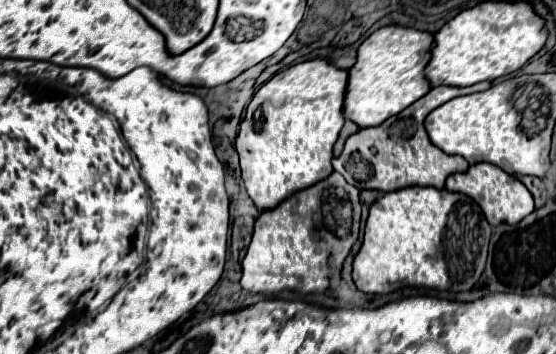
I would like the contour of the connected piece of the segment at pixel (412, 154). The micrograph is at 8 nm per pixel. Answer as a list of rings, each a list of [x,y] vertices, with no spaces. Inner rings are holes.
[[[475,83],[471,87],[433,87],[425,97],[409,105],[409,109],[403,109],[397,117],[389,117],[385,125],[373,127],[373,129],[361,129],[359,133],[351,135],[345,143],[343,153],[333,159],[333,169],[345,177],[353,187],[357,189],[377,189],[377,191],[397,191],[413,185],[423,187],[435,187],[443,189],[445,179],[453,173],[467,171],[469,163],[463,157],[453,157],[437,149],[423,127],[425,117],[437,109],[439,105],[447,103],[449,99],[455,99],[459,95],[469,95],[475,91],[489,89],[491,83]]]

